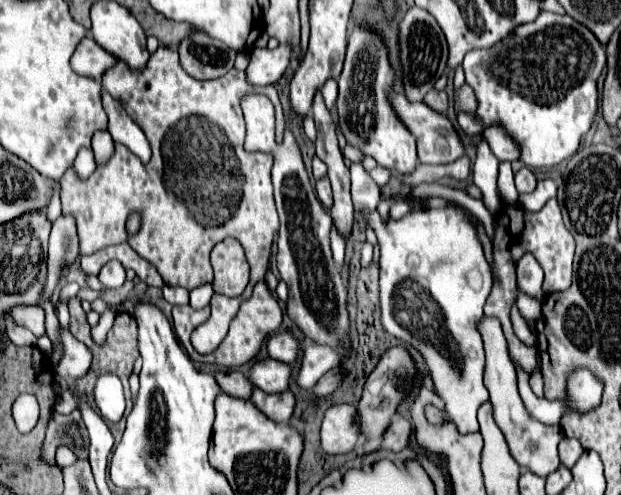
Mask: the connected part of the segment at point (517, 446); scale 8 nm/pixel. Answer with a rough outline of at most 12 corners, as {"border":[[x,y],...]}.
{"border":[[498,319],[476,323],[484,385],[512,457],[540,477],[558,469],[560,425],[530,417]]}

